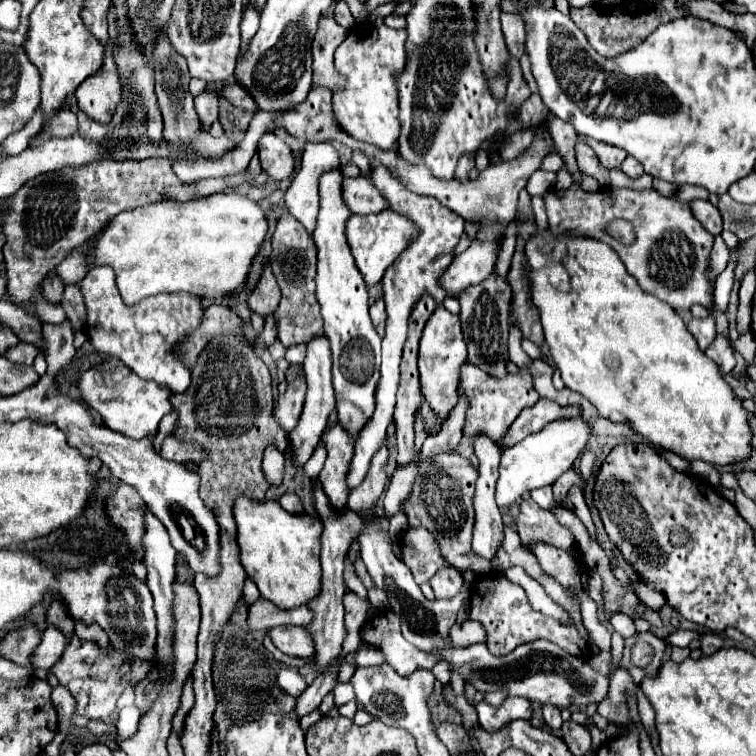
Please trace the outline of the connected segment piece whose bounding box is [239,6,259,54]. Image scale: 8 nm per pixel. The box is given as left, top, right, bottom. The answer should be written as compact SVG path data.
M247 6L243 22L241 22L241 48L239 48L241 54L247 52L249 42L257 32L257 26L259 26L259 14L251 14L251 6Z

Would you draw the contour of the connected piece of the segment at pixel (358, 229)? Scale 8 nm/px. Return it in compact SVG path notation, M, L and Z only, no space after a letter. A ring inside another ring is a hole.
M383 210L379 214L365 214L365 216L353 214L345 224L345 236L357 262L357 268L365 278L365 284L375 286L381 280L387 266L393 264L393 260L409 246L411 238L417 236L417 228L401 214L393 210Z

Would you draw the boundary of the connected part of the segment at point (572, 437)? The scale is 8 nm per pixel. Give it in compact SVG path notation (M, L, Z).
M579 416L575 420L553 422L545 426L539 434L531 434L523 442L511 448L505 448L501 456L501 464L499 464L499 480L497 480L497 490L495 490L497 506L509 508L517 504L525 492L553 484L563 472L567 472L573 466L573 462L585 448L589 436L591 436L591 430Z

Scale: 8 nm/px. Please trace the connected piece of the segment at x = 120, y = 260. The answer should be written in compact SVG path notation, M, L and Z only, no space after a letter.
M221 192L189 202L161 200L119 212L105 226L105 230L91 238L85 260L89 268L111 266L115 270L117 286L125 304L135 304L161 292L189 292L199 298L219 298L243 286L251 268L251 260L257 254L265 234L267 220L263 210L255 200L241 194Z

